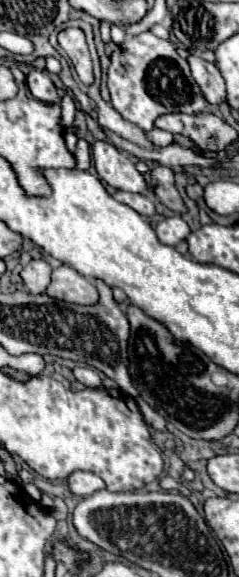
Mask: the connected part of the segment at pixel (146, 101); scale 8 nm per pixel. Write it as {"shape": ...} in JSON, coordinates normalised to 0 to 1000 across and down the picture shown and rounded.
{"shape":[[[603,55],[586,62],[544,62],[485,90],[460,97],[469,111],[452,121],[452,156],[469,166],[477,191],[536,211],[586,218],[594,225],[636,225],[661,201],[711,194],[837,198],[862,194],[862,170],[820,149],[795,114],[745,97],[728,76]]]}

